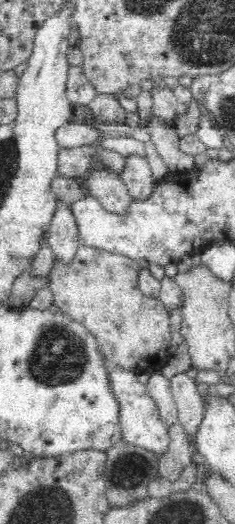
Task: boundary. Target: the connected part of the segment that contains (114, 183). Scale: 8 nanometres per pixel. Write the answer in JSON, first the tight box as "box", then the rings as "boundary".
{"box":[79,158,131,213],"boundary":[[[96,158],[86,175],[79,178],[81,186],[90,191],[109,212],[122,213],[131,207],[131,195],[120,173],[114,172],[103,160]]]}

